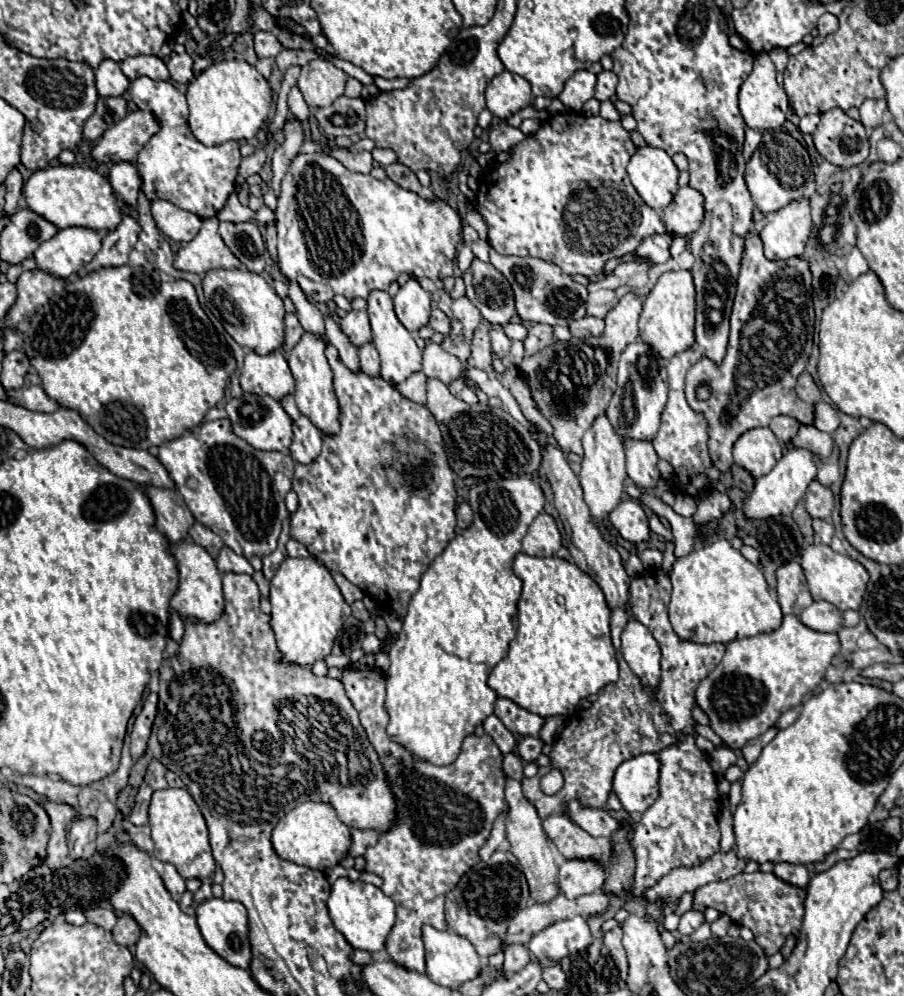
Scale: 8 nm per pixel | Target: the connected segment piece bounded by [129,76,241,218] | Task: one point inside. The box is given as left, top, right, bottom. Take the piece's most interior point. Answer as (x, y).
(174, 166)

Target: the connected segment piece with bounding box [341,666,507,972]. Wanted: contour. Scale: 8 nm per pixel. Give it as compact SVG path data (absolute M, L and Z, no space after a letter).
M343 668L341 682L347 690L349 700L353 706L359 710L361 726L365 728L369 742L373 744L385 774L387 774L387 784L395 796L397 802L397 812L395 812L395 822L387 832L379 834L379 840L375 846L367 848L365 852L365 870L371 874L377 874L383 880L381 892L389 896L395 906L397 906L397 920L395 926L387 938L387 952L391 958L417 972L425 972L425 950L423 950L423 938L421 938L421 926L431 924L437 930L445 930L445 914L443 914L443 898L449 890L455 888L459 878L479 862L479 850L487 842L493 822L497 820L499 814L507 810L505 796L503 796L503 786L505 786L505 772L501 768L503 754L493 742L489 734L475 736L469 734L465 736L461 744L461 752L457 760L449 766L433 766L425 760L419 760L409 752L405 746L397 744L389 734L387 734L387 724L389 724L389 714L385 712L385 674L379 668Z

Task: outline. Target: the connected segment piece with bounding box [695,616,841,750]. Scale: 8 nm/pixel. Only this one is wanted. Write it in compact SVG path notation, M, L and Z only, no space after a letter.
M783 616L783 624L777 630L769 634L757 634L751 638L743 638L743 640L733 640L727 644L727 652L723 660L697 686L697 692L695 692L697 704L709 716L713 732L731 750L743 748L745 742L761 736L769 726L773 726L785 710L799 706L803 698L809 696L809 692L821 686L825 670L831 664L833 656L839 654L839 648L841 644L835 632L817 632L817 630L807 628L797 616Z

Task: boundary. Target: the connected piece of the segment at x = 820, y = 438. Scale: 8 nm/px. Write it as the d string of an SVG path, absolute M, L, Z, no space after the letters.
M801 426L797 436L793 438L793 446L801 446L811 450L817 458L825 458L833 450L833 440L829 434L817 430L815 426Z

